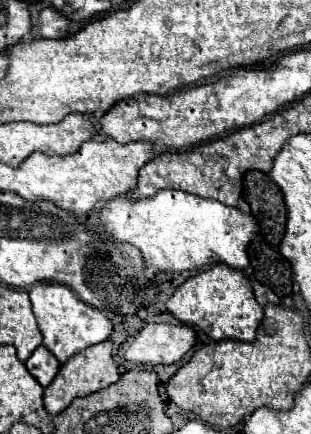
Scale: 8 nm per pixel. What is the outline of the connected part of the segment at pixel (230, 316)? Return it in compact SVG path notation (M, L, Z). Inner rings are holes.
M213 265L211 269L195 277L189 277L183 285L179 285L173 291L165 307L175 319L179 319L185 325L201 329L215 341L221 339L253 341L257 327L263 319L263 307L255 301L247 275L229 265Z

